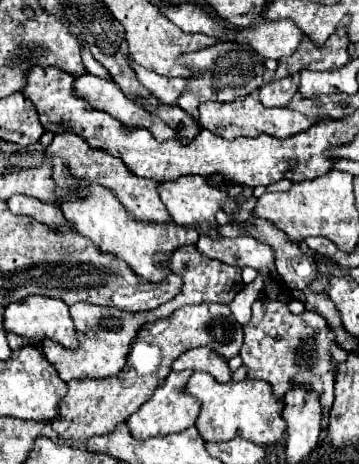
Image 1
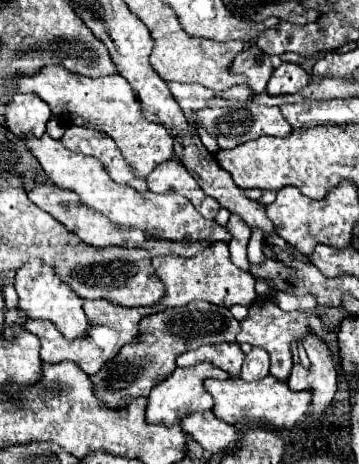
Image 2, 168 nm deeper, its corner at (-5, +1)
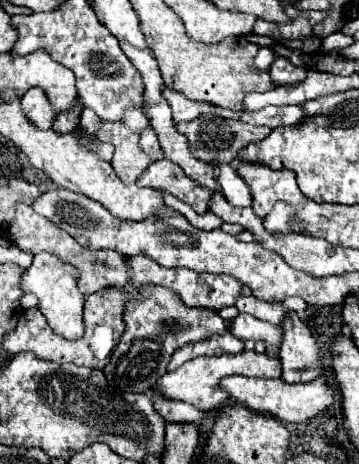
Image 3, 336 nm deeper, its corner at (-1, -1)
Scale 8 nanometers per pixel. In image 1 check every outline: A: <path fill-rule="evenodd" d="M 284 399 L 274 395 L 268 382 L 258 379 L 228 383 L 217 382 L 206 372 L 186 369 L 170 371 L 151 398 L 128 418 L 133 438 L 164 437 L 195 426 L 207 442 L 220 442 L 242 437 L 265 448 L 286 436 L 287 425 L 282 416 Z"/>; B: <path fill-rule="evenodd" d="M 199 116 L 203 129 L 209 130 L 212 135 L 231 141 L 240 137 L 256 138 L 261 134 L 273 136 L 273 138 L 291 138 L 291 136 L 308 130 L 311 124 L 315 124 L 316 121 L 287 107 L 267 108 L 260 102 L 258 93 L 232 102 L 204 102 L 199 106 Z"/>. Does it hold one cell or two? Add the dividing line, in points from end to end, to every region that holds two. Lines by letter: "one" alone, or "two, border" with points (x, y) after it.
A: two, border (193, 371), (184, 388), (200, 402), (199, 412), (195, 417), (195, 425)
B: one

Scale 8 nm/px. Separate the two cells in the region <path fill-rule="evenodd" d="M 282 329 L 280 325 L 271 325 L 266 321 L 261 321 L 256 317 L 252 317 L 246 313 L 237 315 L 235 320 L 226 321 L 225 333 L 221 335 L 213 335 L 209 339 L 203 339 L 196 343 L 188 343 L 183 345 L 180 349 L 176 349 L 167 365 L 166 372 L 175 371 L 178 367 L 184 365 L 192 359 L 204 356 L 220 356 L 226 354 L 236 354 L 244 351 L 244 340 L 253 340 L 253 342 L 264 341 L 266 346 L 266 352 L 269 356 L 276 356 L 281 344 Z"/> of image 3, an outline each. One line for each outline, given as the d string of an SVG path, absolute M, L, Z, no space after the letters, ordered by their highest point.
M241 313L237 315L235 320L232 320L232 333L236 335L237 339L253 340L253 342L264 341L267 355L276 356L278 354L282 339L282 329L280 325L271 325L271 323L267 323L266 321L261 321L251 315Z
M232 320L226 321L225 333L213 335L209 339L203 339L196 343L188 343L180 349L176 349L167 365L166 372L175 371L192 359L204 356L220 356L236 354L244 351L244 340L237 339L232 333Z

